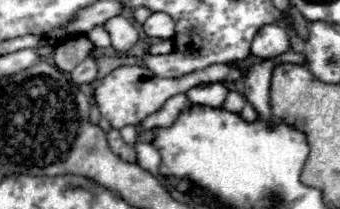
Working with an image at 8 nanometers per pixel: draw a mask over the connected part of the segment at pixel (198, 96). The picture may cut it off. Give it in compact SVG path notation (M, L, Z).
M220 82L216 84L208 84L208 86L196 86L192 90L186 92L186 98L190 104L198 104L198 106L210 106L210 108L222 108L224 100L226 100L228 88Z

